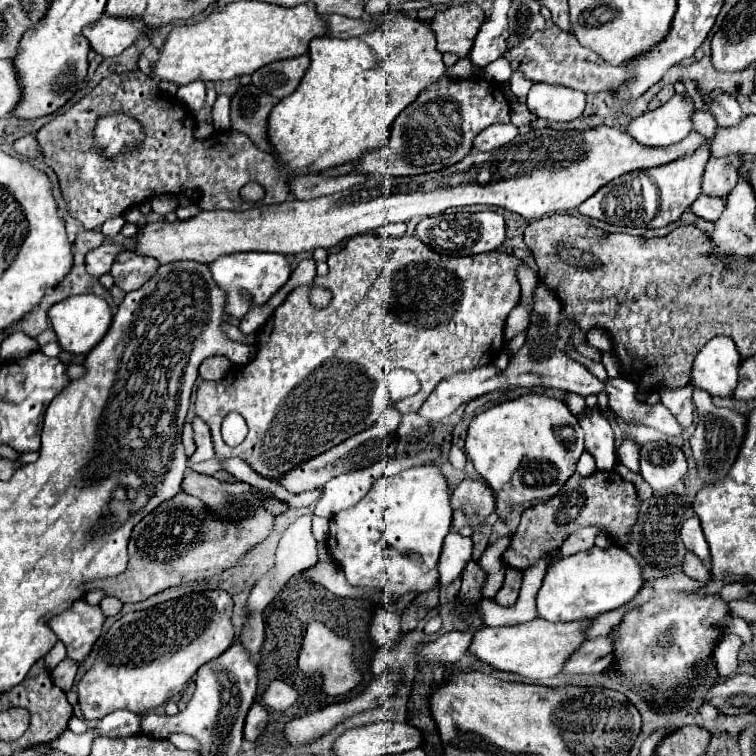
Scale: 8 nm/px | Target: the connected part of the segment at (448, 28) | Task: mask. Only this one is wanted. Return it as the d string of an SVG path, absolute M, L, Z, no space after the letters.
M464 3L464 5L458 5L458 7L452 5L446 11L438 11L434 15L434 19L430 21L430 29L436 35L436 43L438 43L436 47L438 47L440 53L450 51L450 53L456 53L458 57L468 57L468 53L470 53L468 49L474 43L474 37L476 37L482 23L484 23L482 7L476 5L476 3Z

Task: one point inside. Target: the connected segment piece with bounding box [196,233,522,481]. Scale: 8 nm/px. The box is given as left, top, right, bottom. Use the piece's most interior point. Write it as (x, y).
(437, 315)

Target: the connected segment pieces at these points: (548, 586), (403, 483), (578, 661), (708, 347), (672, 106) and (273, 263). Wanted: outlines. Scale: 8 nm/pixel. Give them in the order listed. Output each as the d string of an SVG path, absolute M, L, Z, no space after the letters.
M618 545L590 547L552 565L538 591L538 615L546 621L582 621L630 603L644 585L644 567Z
M430 463L406 469L394 477L378 477L356 505L332 517L326 547L332 551L334 563L344 571L348 585L368 591L384 591L392 599L400 599L406 593L426 593L438 583L438 557L450 523L450 489L440 469Z
M598 637L584 641L566 661L562 673L602 673L612 665L612 641L610 637Z
M714 337L696 355L690 385L708 391L712 397L730 397L738 385L738 365L742 357L730 337Z
M688 91L674 93L670 101L654 111L646 111L628 125L628 133L642 145L672 145L682 141L692 131L692 115L696 113L694 99Z
M250 251L250 253L234 253L234 255L224 255L218 257L214 263L210 263L210 271L214 281L228 293L226 301L226 313L232 317L244 317L254 305L266 305L272 295L276 295L284 283L290 277L290 267L284 255L280 253L260 253L260 251Z

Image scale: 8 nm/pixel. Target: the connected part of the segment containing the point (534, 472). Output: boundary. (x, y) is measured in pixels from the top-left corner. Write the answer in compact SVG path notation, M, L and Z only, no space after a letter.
M520 395L516 399L498 403L484 413L476 415L466 433L466 455L472 459L480 477L492 487L496 495L496 515L500 521L508 523L510 511L516 505L528 501L546 501L558 493L558 489L568 481L576 471L576 463L584 451L582 427L572 415L564 401L548 395Z

